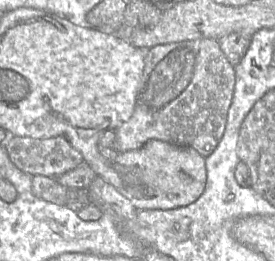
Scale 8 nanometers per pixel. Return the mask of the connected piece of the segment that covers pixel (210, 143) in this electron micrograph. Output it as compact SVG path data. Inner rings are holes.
M202 38L144 50L144 70L130 119L115 129L115 150L141 148L150 140L189 146L208 157L220 142L232 102L235 71L216 39Z

